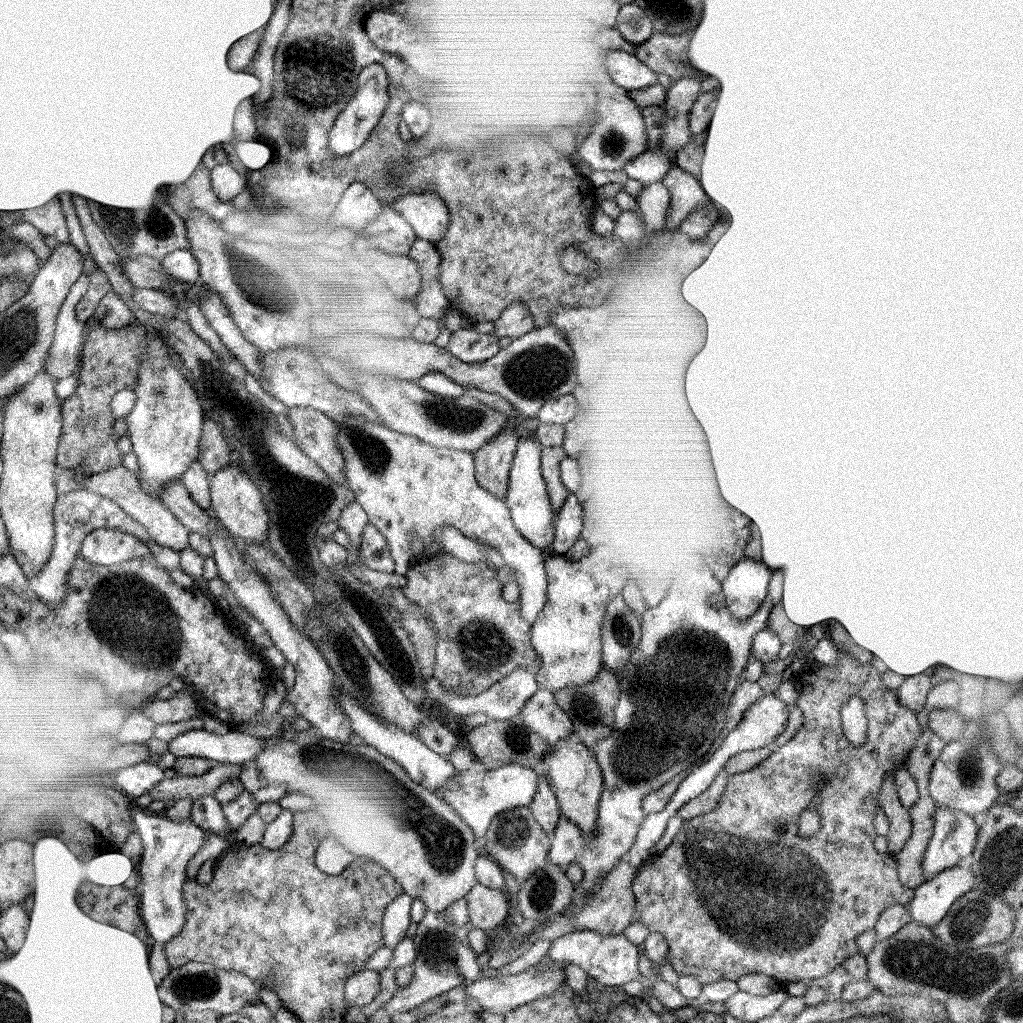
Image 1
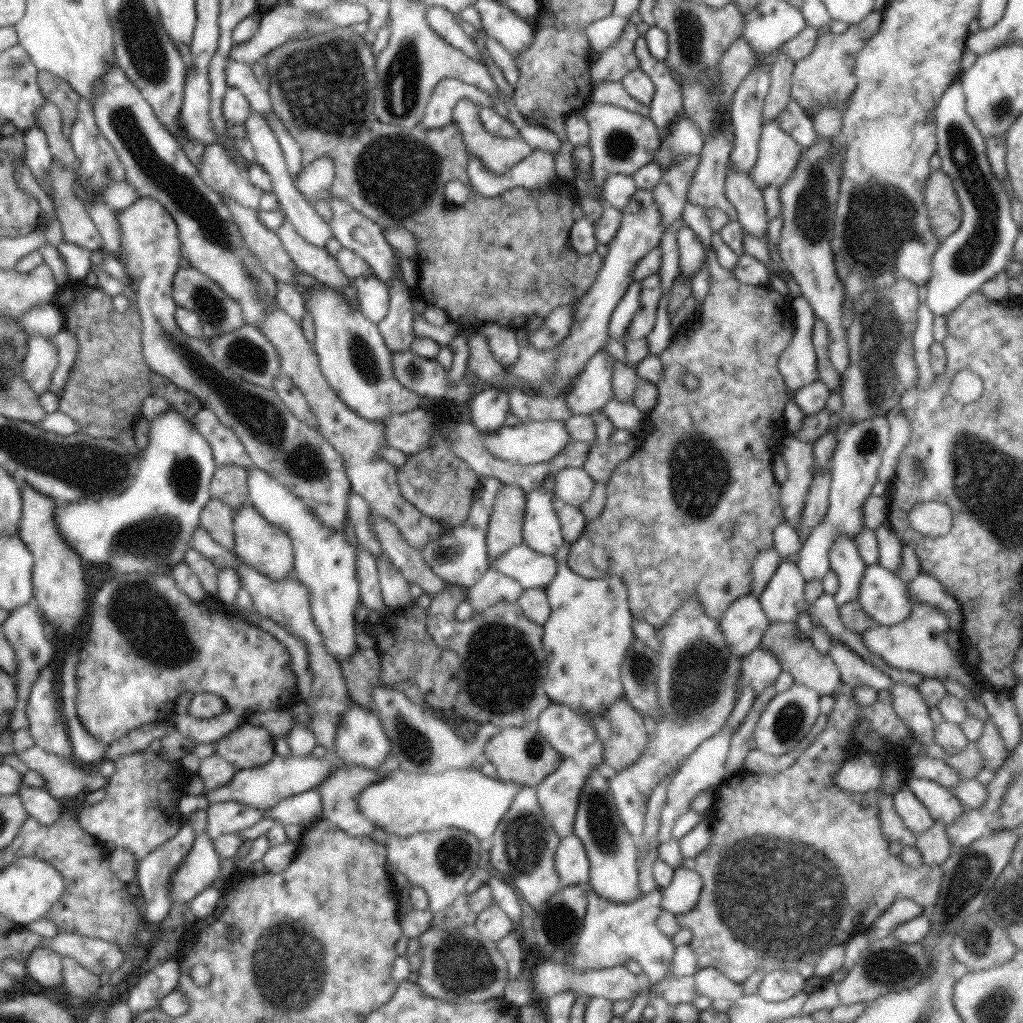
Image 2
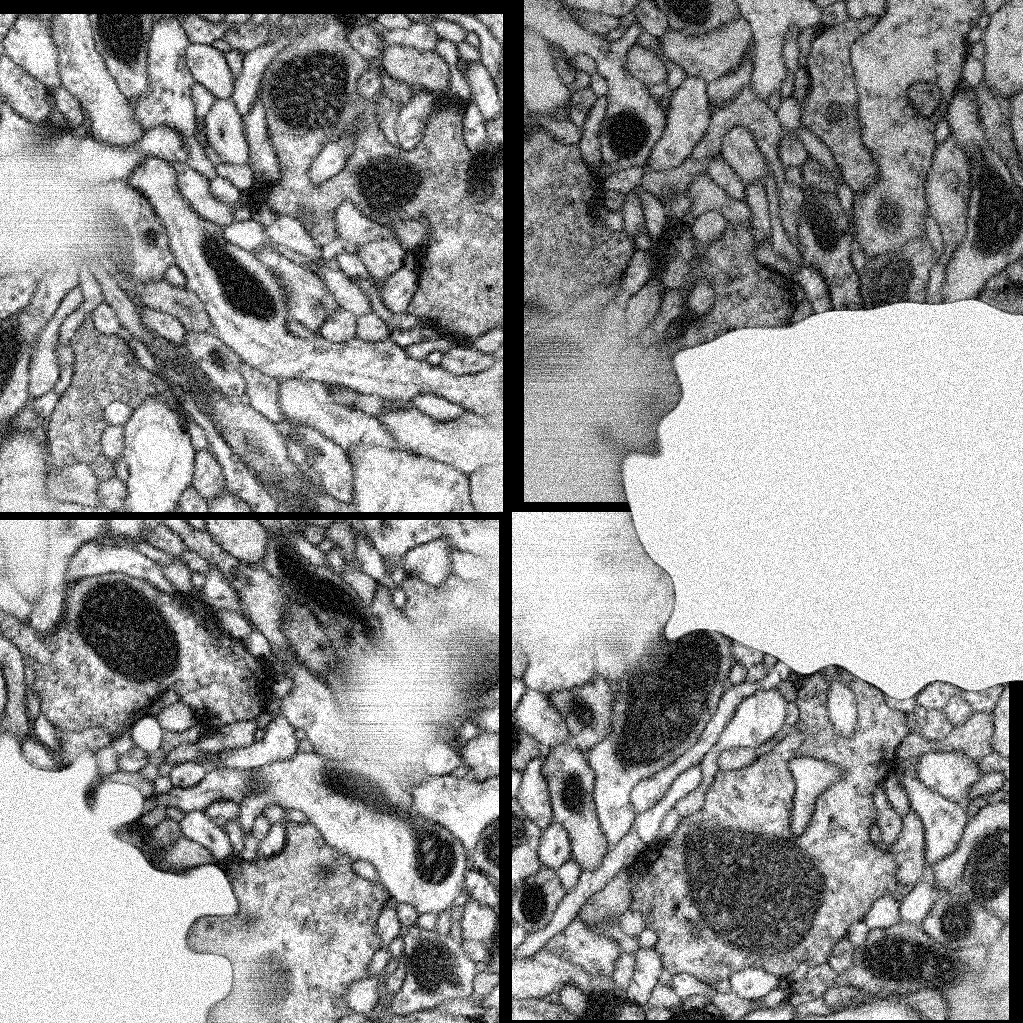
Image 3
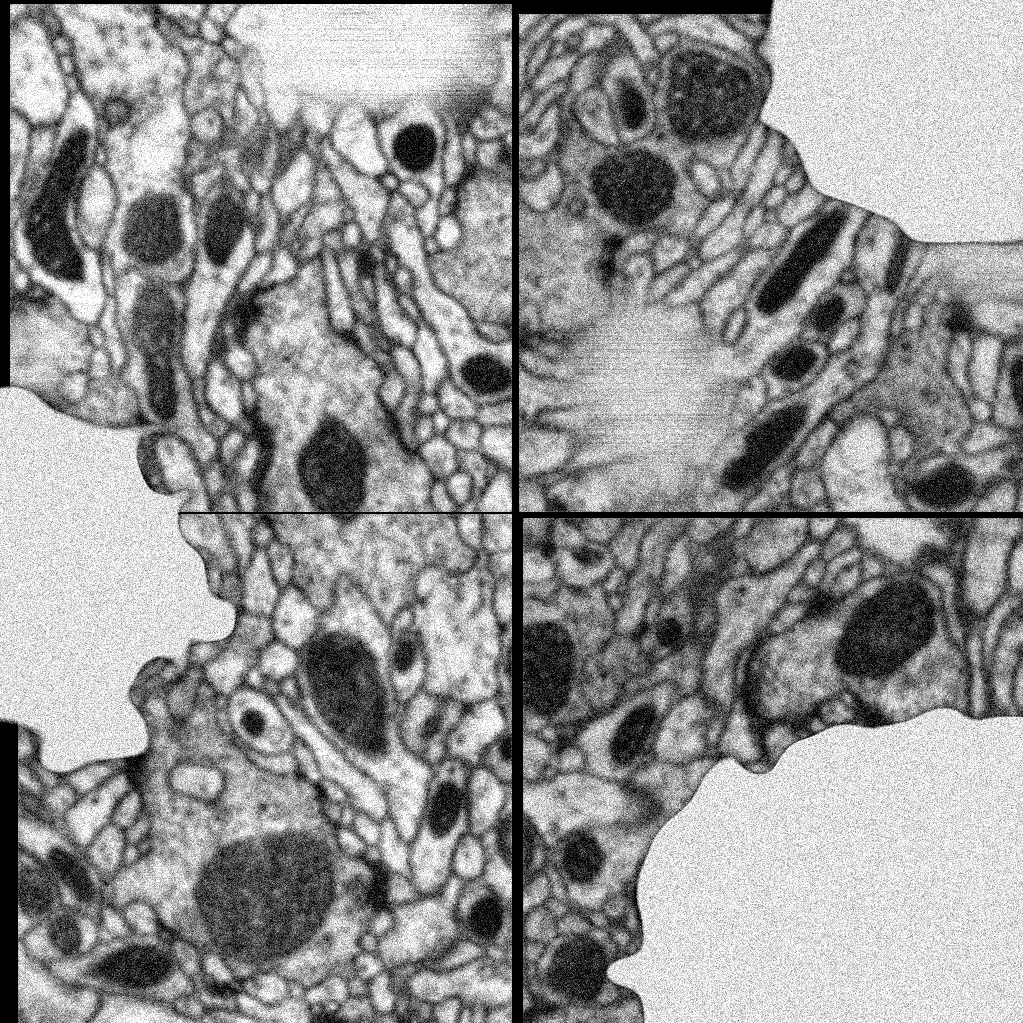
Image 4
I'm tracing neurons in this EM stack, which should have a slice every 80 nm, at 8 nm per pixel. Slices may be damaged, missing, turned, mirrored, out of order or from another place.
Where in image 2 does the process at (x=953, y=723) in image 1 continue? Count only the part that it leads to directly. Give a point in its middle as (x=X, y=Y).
(x=951, y=738)

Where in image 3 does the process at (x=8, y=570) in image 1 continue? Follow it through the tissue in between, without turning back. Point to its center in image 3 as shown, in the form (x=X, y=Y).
(x=6, y=598)

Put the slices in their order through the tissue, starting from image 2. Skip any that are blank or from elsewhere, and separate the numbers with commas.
2, 4, 3, 1

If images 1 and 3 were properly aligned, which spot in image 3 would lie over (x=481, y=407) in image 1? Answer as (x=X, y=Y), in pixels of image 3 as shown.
(x=472, y=420)

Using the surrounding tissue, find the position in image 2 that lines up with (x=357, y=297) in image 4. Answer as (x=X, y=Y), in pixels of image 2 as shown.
(x=674, y=293)

